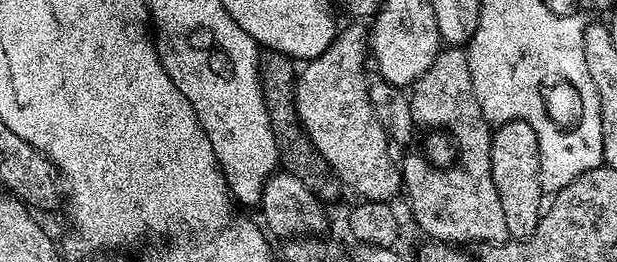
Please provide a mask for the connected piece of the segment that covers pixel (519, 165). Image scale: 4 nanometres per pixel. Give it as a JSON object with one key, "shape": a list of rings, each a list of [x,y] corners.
{"shape":[[[514,119],[494,128],[491,137],[490,167],[501,209],[504,210],[508,236],[511,239],[527,239],[536,231],[545,203],[545,192],[540,181],[540,147],[537,145],[537,135],[528,122]]]}

